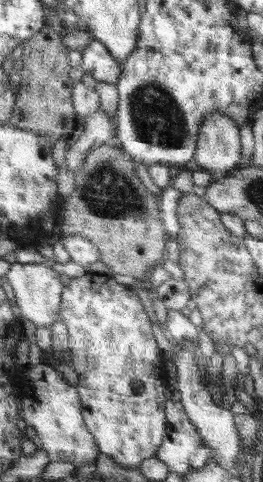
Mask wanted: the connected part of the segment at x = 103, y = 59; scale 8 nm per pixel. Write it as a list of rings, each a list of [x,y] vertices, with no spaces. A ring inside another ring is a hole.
[[[95,40],[87,51],[84,52],[82,71],[91,73],[93,78],[99,82],[107,82],[117,85],[123,77],[124,67],[100,40]]]

